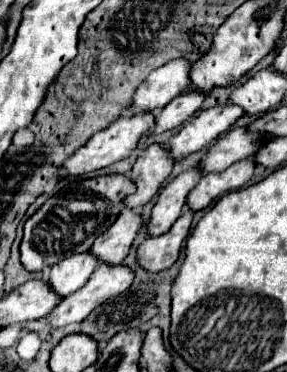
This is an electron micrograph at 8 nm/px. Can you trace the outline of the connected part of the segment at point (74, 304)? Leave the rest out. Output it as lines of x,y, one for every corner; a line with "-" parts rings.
102,262
94,270
92,278
80,290
64,298
54,308
54,312
50,314
50,324
54,328
60,328
84,320
96,306
128,290
132,280
134,280
134,270
130,266

